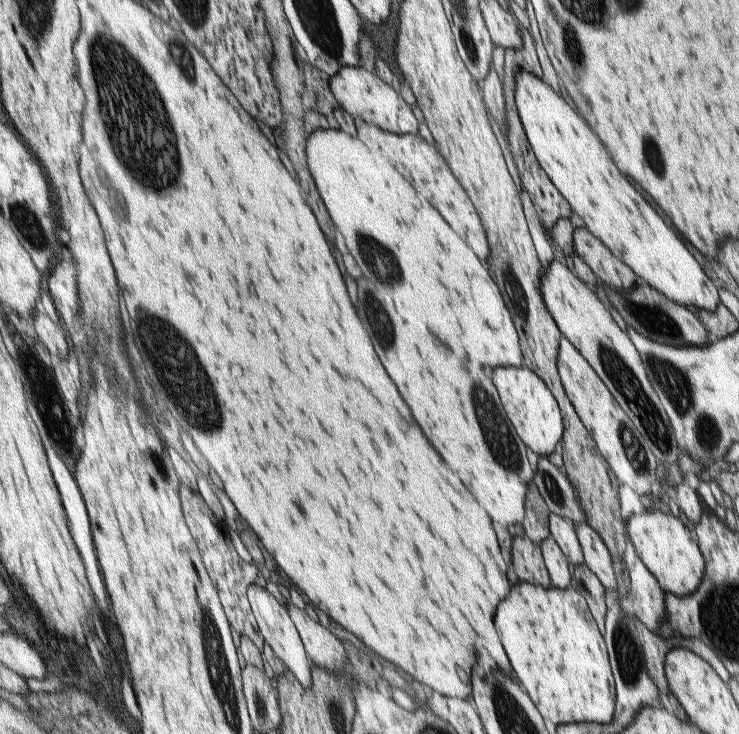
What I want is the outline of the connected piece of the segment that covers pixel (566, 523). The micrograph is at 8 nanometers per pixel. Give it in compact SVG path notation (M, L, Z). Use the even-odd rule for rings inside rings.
M549 513L549 531L552 538L559 543L559 546L567 553L574 566L585 564L583 552L576 536L576 525L571 520L566 520L562 516Z

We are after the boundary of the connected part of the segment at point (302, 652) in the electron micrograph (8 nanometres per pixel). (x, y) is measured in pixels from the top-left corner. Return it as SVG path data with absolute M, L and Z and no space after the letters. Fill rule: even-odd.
M252 586L250 588L249 598L254 604L253 609L258 616L259 624L266 640L272 644L272 648L276 650L276 654L282 658L283 662L288 664L288 668L298 678L300 682L306 686L306 688L312 688L312 665L313 660L308 654L304 639L302 638L301 632L290 614L289 608L286 608L270 590L266 590L263 586Z

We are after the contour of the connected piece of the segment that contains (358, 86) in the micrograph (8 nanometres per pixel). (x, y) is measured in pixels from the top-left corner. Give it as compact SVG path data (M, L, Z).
M347 66L339 72L338 76L331 79L330 84L336 98L340 101L340 106L350 112L353 118L360 118L384 132L387 131L399 137L416 135L418 132L420 124L410 105L406 104L396 90L392 90L387 82L372 71L367 71L362 66Z

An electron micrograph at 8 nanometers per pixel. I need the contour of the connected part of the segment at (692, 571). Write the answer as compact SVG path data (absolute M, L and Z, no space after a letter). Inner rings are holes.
M647 511L632 514L626 522L630 544L636 549L642 564L658 580L665 593L675 594L678 598L690 596L696 592L700 580L704 578L704 556L698 550L696 538L672 513Z

